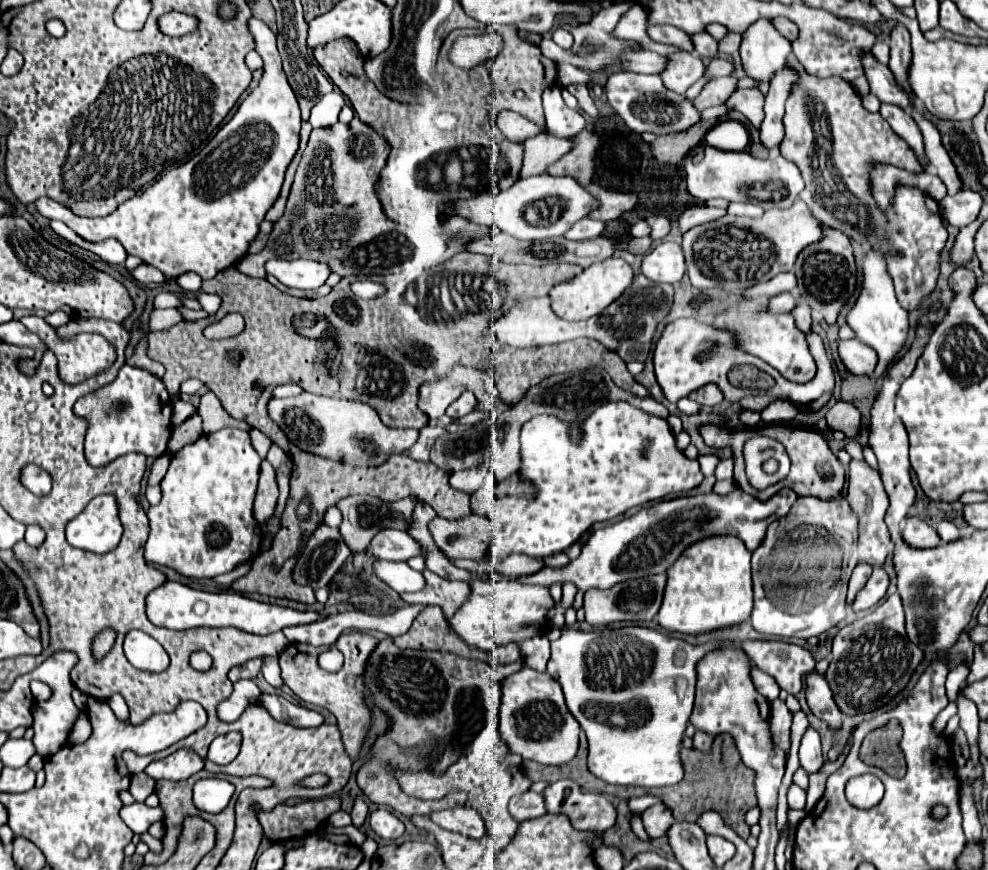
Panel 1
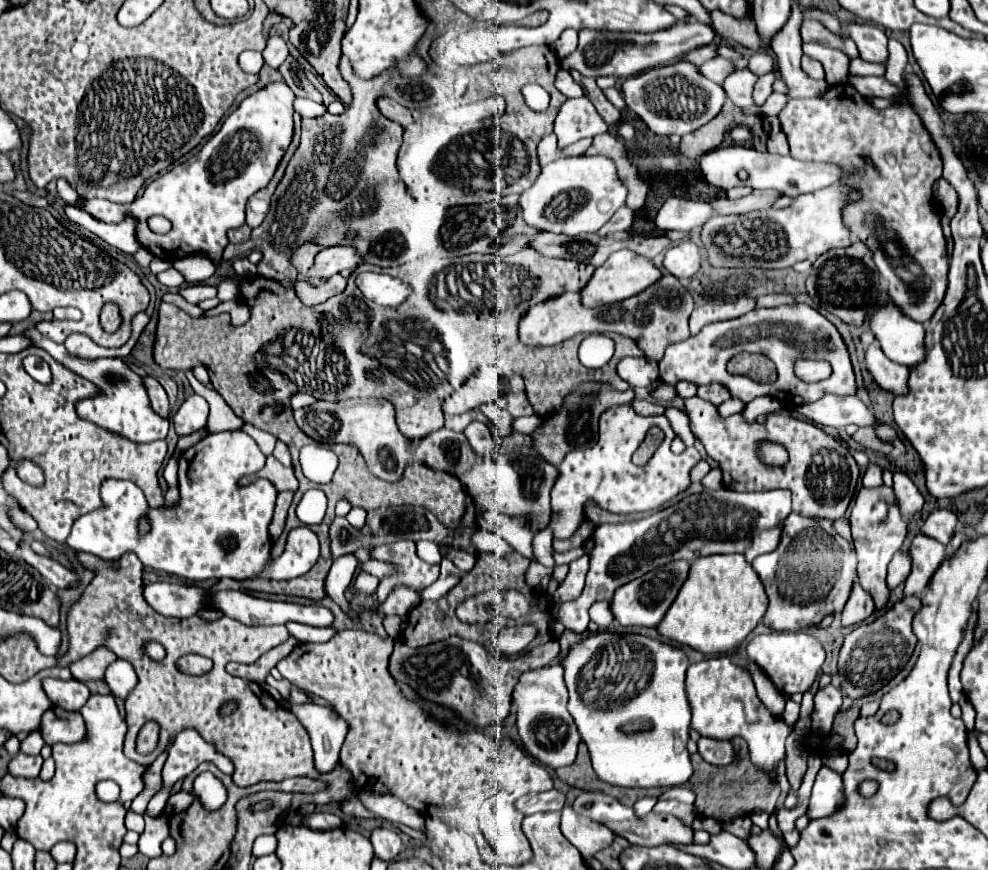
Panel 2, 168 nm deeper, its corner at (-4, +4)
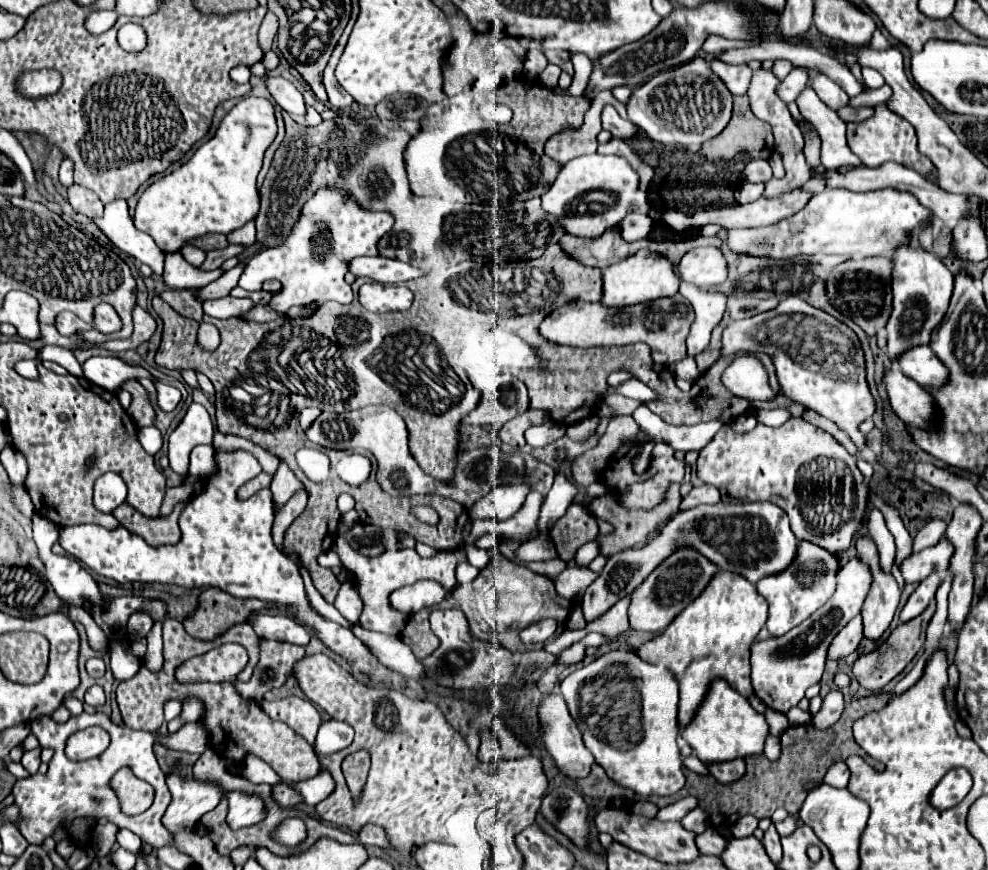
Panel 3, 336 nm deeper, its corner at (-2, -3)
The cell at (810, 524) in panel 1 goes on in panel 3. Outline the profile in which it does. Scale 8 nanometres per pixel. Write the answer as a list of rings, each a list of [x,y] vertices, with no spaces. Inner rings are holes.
[[[801,542],[799,556],[795,558],[795,564],[791,564],[791,568],[787,568],[779,576],[759,580],[757,590],[769,604],[767,630],[771,632],[771,636],[787,634],[787,630],[795,628],[797,624],[807,620],[815,610],[819,610],[825,604],[825,600],[829,600],[835,592],[837,570],[837,556],[831,556],[827,550],[821,550],[815,544]]]

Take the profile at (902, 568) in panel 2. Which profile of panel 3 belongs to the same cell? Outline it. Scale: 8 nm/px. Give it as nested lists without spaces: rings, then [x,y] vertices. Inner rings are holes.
[[[941,538],[939,544],[909,556],[903,564],[901,564],[901,574],[905,578],[907,584],[911,582],[921,582],[925,580],[929,574],[933,572],[945,572],[949,568],[951,556],[953,556],[955,548],[947,538]]]

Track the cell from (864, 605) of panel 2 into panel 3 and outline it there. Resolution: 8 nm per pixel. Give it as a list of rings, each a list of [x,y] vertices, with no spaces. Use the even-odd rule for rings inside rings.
[[[855,616],[831,642],[829,646],[829,654],[827,660],[841,660],[845,656],[849,656],[861,642],[863,638],[863,622],[861,616]]]

